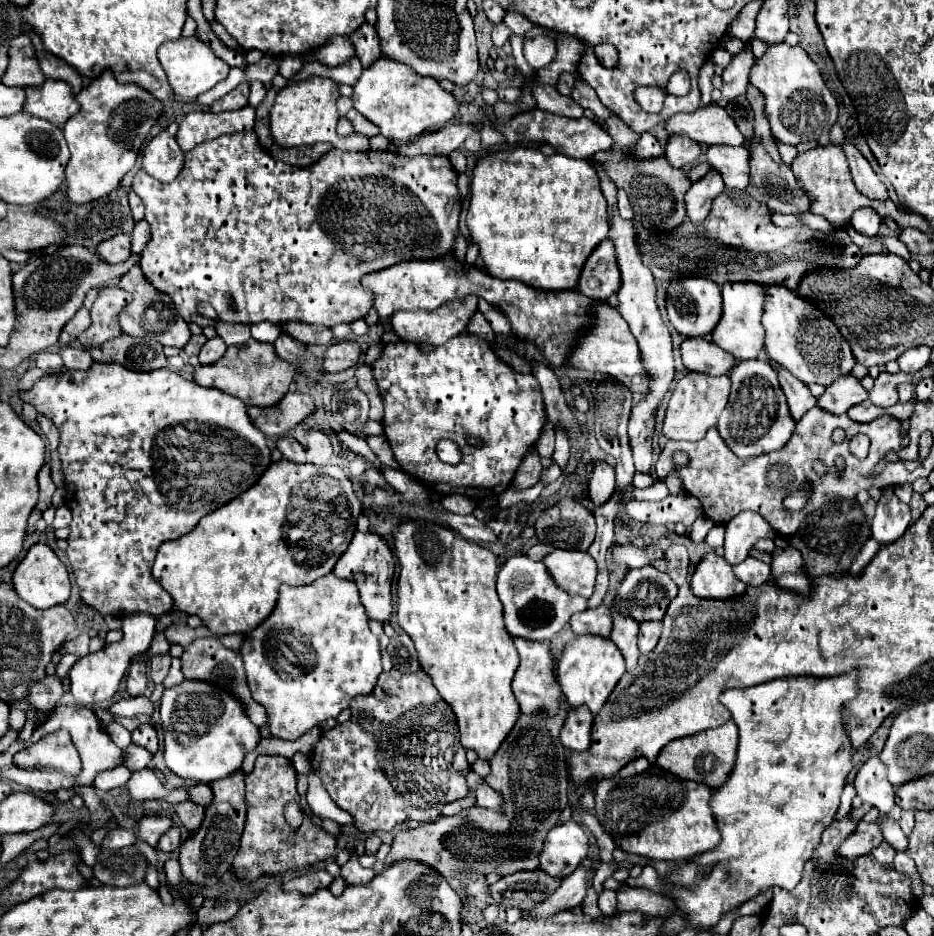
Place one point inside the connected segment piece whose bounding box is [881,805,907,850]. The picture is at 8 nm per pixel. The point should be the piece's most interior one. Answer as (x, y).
(891, 830)

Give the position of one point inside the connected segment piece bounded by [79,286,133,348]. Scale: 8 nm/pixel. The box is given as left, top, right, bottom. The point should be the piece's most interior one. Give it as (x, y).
(112, 301)

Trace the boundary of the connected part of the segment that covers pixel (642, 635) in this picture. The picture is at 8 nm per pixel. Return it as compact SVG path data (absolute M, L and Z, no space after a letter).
M661 622L641 624L641 628L639 628L639 650L641 650L641 654L647 654L657 646L659 634L661 634Z

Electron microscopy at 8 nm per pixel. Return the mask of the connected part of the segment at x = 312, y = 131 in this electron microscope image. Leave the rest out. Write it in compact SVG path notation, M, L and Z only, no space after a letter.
M311 76L307 80L299 80L289 84L277 92L273 110L271 110L271 134L275 144L283 148L293 146L313 146L317 142L331 142L341 150L367 150L369 142L367 136L355 134L349 138L341 138L335 132L339 112L337 112L337 98L339 98L339 84L331 78Z

